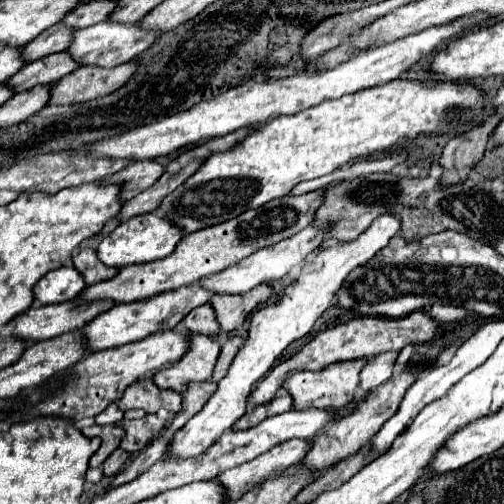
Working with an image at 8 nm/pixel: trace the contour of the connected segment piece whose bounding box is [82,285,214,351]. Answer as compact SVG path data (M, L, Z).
M188 285L182 289L174 289L170 293L160 293L150 301L134 301L134 305L116 305L82 327L88 351L100 351L124 343L134 343L140 341L142 337L148 337L150 333L156 333L158 329L174 329L182 321L182 317L186 317L186 313L190 313L198 305L208 303L212 295L214 293L210 293L210 289L202 289L200 285Z

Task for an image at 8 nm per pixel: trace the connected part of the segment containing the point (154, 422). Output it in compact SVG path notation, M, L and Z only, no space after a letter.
M146 415L142 419L134 419L134 421L126 421L122 419L120 425L124 427L124 437L120 441L120 447L128 453L136 453L142 451L150 441L154 441L160 431L164 429L164 421L160 421L156 415Z

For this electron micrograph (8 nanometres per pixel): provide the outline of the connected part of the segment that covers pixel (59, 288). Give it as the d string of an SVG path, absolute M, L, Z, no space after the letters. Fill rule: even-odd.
M60 267L46 273L34 285L32 293L36 301L40 301L42 305L50 305L72 301L74 297L78 297L78 293L82 293L84 287L84 279L74 267Z

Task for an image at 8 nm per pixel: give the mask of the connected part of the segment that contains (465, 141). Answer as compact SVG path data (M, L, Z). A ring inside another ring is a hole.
M502 113L488 115L478 127L452 137L448 145L444 147L440 155L440 167L442 167L442 185L458 185L458 181L466 181L474 165L482 159L486 151L486 143L490 139L490 133L500 123Z

